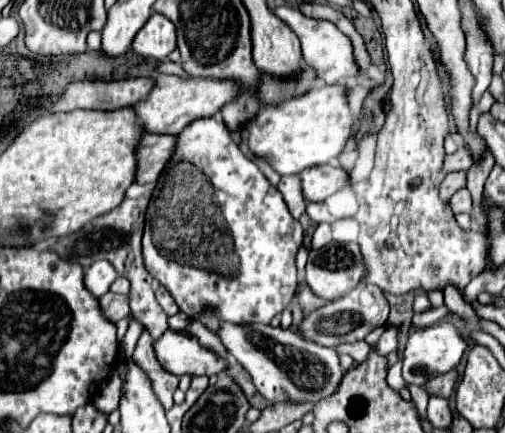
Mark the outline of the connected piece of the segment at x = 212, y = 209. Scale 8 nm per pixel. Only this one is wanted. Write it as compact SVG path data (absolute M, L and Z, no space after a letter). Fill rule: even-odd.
M202 119L192 123L192 127L186 127L180 135L178 135L178 145L176 145L176 159L172 159L170 167L164 171L162 181L160 181L160 195L162 197L152 197L152 209L146 213L146 229L144 229L144 239L142 239L142 249L144 249L144 265L148 269L148 273L152 277L156 277L176 299L178 307L192 319L200 319L200 309L202 307L214 307L216 309L216 319L214 315L206 315L202 317L202 323L216 333L218 329L218 319L224 321L234 321L234 323L270 323L274 315L282 313L286 307L290 307L292 299L294 299L294 291L298 287L298 279L296 279L296 251L298 245L302 243L302 227L300 223L290 215L280 191L276 187L272 187L268 183L268 179L264 179L264 175L260 173L258 165L254 161L250 161L250 157L246 157L246 153L234 143L230 131L226 129L226 125L218 119L208 119L208 123L204 123Z

